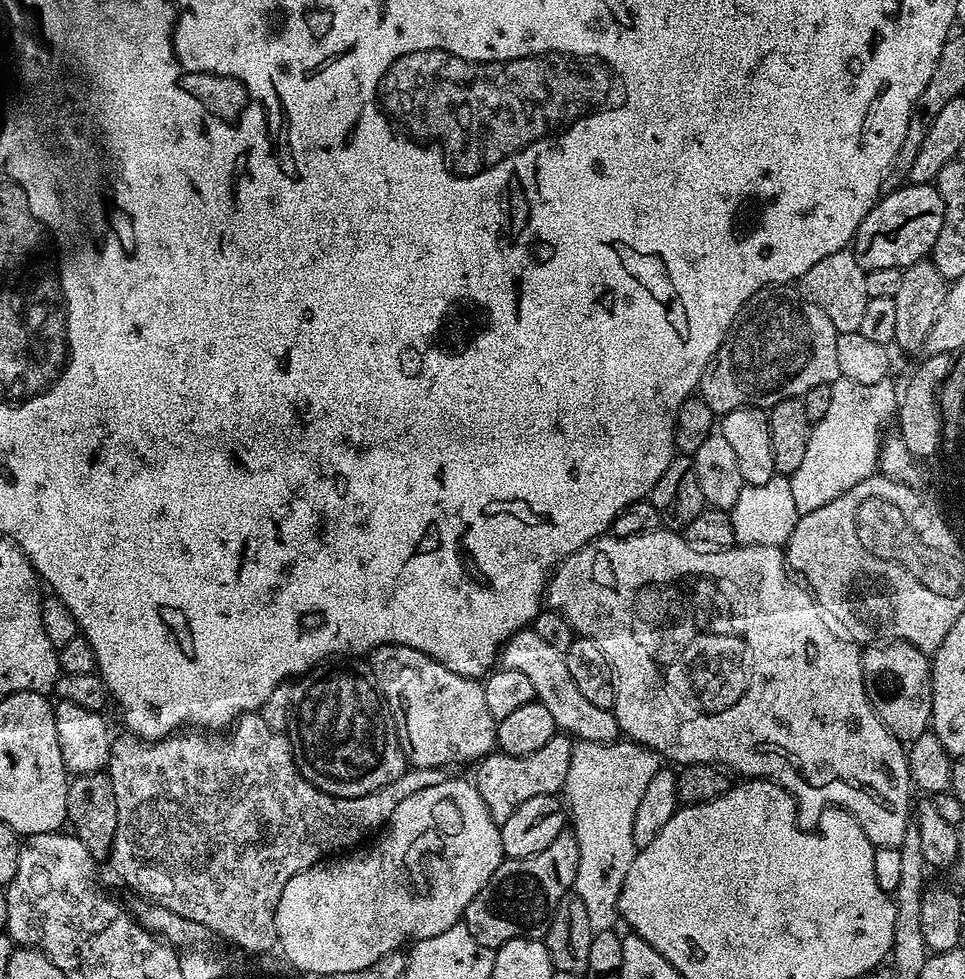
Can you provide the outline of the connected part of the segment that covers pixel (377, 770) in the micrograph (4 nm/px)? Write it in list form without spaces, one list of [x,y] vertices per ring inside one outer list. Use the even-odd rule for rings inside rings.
[[[328,662],[307,673],[309,684],[295,713],[294,759],[318,790],[338,798],[358,798],[394,782],[405,772],[406,761],[396,725],[390,722],[367,663],[340,663],[344,662]]]

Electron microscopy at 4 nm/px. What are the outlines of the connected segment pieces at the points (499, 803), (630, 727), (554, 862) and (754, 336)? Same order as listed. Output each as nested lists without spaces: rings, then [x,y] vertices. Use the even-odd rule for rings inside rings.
[[[558,734],[542,746],[542,750],[534,750],[529,756],[507,756],[505,752],[493,751],[475,765],[474,783],[482,802],[491,812],[494,822],[502,825],[522,802],[530,802],[530,798],[539,796],[556,796],[566,782],[566,770],[570,770],[573,737]]]
[[[657,530],[631,536],[630,538],[618,538],[611,534],[605,534],[598,540],[591,540],[585,548],[581,548],[579,552],[570,554],[556,565],[548,581],[546,604],[551,611],[560,612],[564,615],[577,634],[585,640],[594,642],[594,646],[598,646],[598,650],[602,650],[602,654],[606,654],[606,662],[610,662],[610,670],[614,678],[614,690],[616,691],[616,707],[614,709],[616,724],[620,728],[621,733],[629,741],[637,744],[645,744],[647,748],[652,749],[657,756],[663,758],[665,761],[673,760],[673,762],[668,761],[673,765],[715,764],[729,773],[735,774],[737,772],[740,778],[767,778],[772,780],[792,794],[801,821],[809,820],[809,822],[815,822],[819,820],[821,812],[829,806],[844,808],[860,823],[862,830],[866,834],[866,838],[870,838],[870,842],[876,848],[899,848],[900,843],[906,838],[906,830],[910,823],[910,813],[914,808],[914,799],[912,800],[914,785],[912,783],[912,776],[908,772],[908,754],[905,745],[897,740],[894,734],[890,734],[890,730],[886,730],[886,726],[876,717],[876,711],[872,708],[872,703],[868,700],[866,686],[862,678],[862,662],[860,661],[862,655],[861,645],[853,642],[851,639],[845,638],[843,635],[840,635],[841,637],[835,636],[828,629],[829,621],[826,619],[825,613],[818,607],[811,591],[803,583],[793,579],[789,569],[785,566],[785,553],[780,548],[775,548],[774,546],[750,546],[749,544],[745,544],[723,550],[701,550],[699,547],[689,544],[683,535],[676,530]],[[703,572],[716,572],[717,574],[732,576],[732,580],[736,580],[736,584],[744,584],[744,592],[748,592],[748,608],[742,614],[742,620],[744,620],[742,639],[747,645],[747,659],[750,661],[748,688],[736,705],[722,710],[721,713],[714,713],[712,715],[692,714],[689,715],[692,716],[689,720],[683,720],[680,717],[681,709],[674,703],[668,688],[665,687],[665,677],[660,674],[656,676],[658,665],[655,658],[652,657],[650,650],[646,650],[646,646],[642,644],[636,633],[636,622],[634,619],[636,593],[651,585],[667,585],[669,582],[676,582],[679,576],[698,578]]]
[[[565,830],[560,833],[558,838],[554,838],[554,842],[550,842],[550,846],[546,846],[546,850],[541,852],[535,852],[532,856],[525,856],[523,858],[508,858],[505,859],[504,863],[498,866],[498,870],[494,870],[494,874],[490,878],[490,882],[486,882],[486,886],[482,886],[482,890],[478,890],[478,894],[473,898],[471,902],[466,906],[462,922],[470,930],[472,937],[480,943],[484,948],[489,950],[495,950],[500,947],[502,938],[511,938],[513,936],[519,936],[525,930],[532,930],[528,928],[536,928],[545,923],[549,919],[550,913],[555,909],[556,903],[562,899],[570,891],[570,889],[576,883],[576,871],[578,870],[578,842],[576,841],[575,835],[571,831]]]
[[[765,290],[756,292],[742,306],[742,310],[736,316],[736,321],[732,324],[727,338],[722,342],[722,346],[712,355],[710,362],[706,366],[706,370],[700,379],[700,387],[698,395],[700,399],[706,402],[706,406],[710,406],[710,410],[717,414],[733,412],[739,408],[758,408],[761,410],[771,410],[778,402],[783,400],[795,400],[803,398],[807,392],[814,390],[814,386],[822,386],[827,384],[831,386],[837,379],[841,377],[838,370],[838,346],[836,345],[837,331],[834,322],[830,322],[830,318],[826,318],[826,314],[822,314],[822,310],[818,310],[818,306],[814,306],[810,302],[800,299],[799,295],[792,294],[787,296],[784,290]]]

